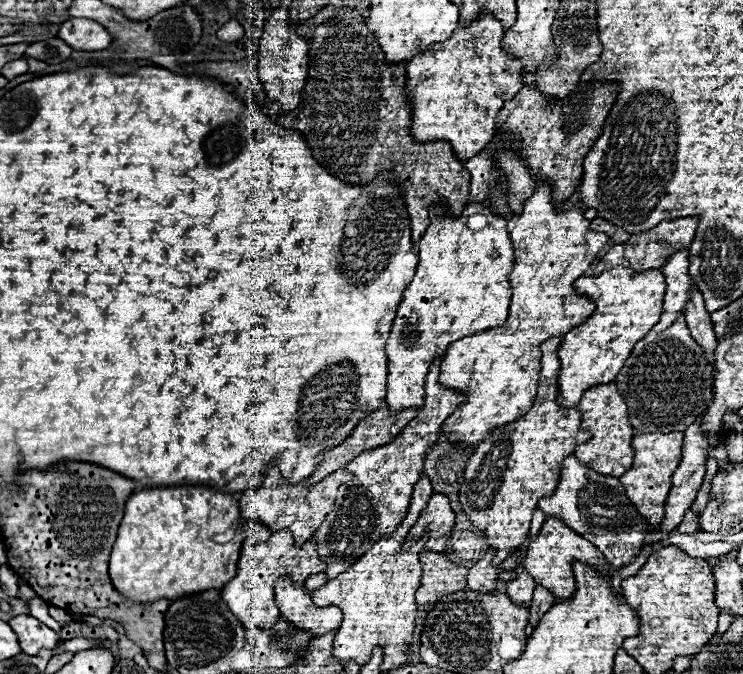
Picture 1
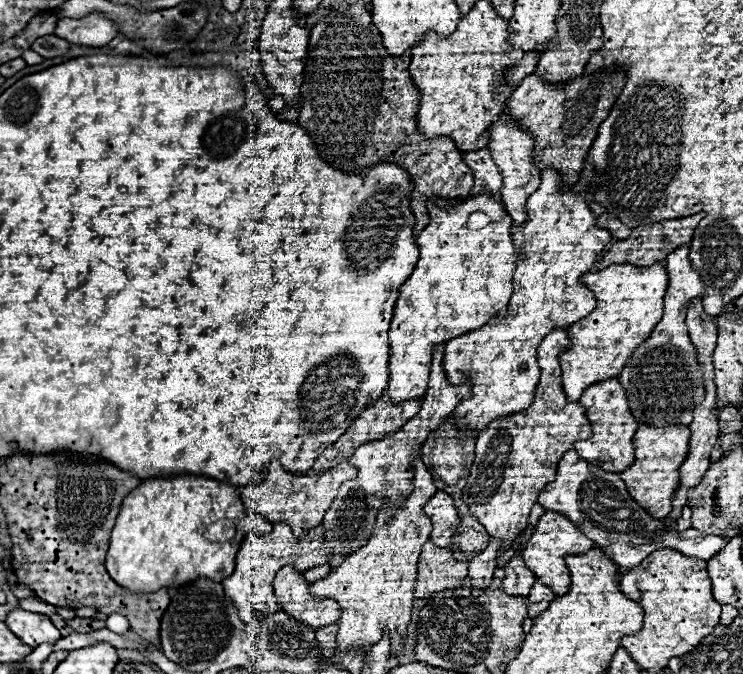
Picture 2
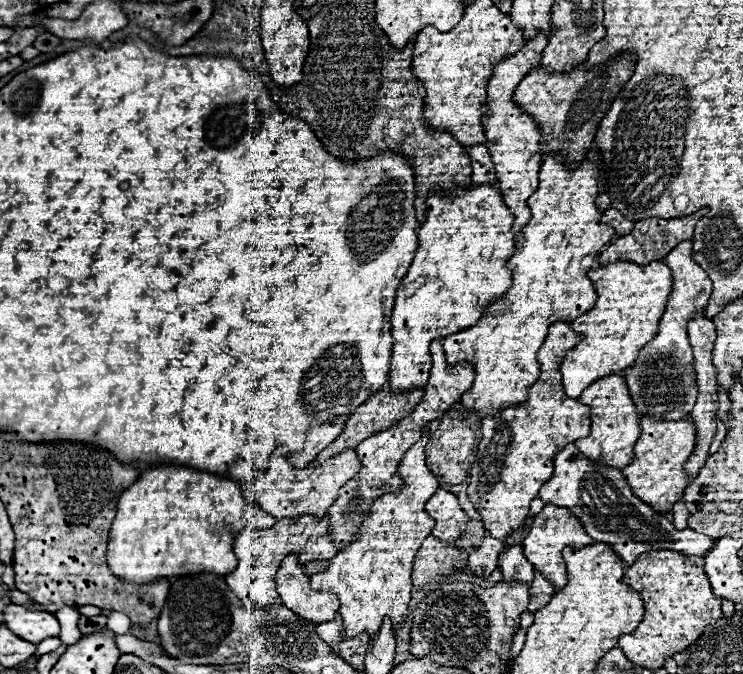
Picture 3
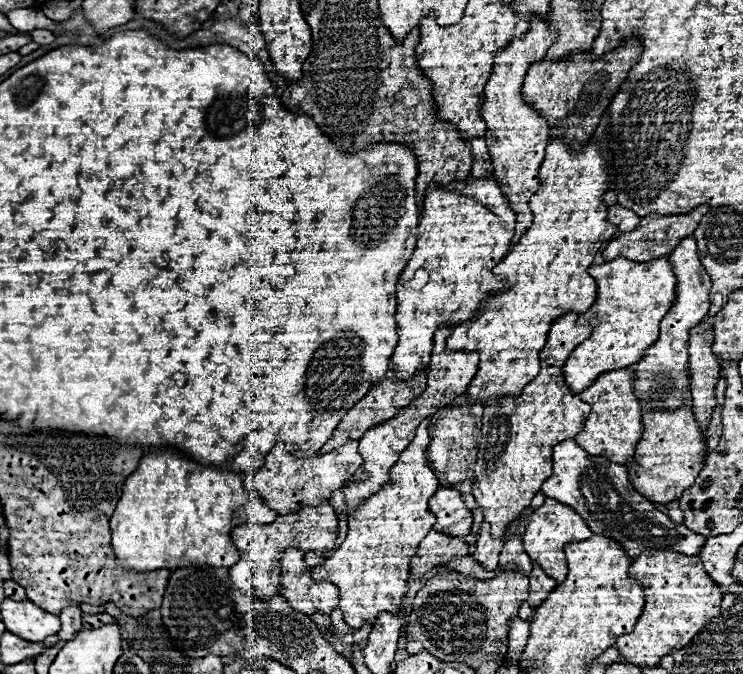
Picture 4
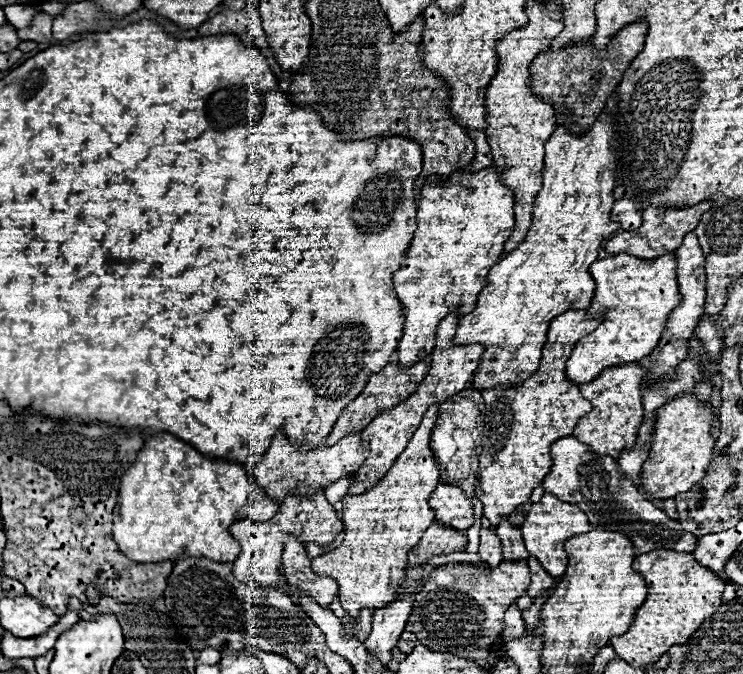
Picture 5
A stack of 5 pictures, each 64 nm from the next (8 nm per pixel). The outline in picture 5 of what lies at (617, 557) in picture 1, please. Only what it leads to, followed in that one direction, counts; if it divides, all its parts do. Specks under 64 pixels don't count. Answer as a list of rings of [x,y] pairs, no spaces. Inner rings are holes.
[[[574,436],[556,440],[550,448],[550,454],[554,464],[550,474],[542,482],[546,492],[552,492],[552,496],[560,496],[560,500],[568,500],[570,504],[584,504],[584,502],[592,504],[592,502],[608,500],[608,508],[598,508],[596,522],[590,522],[592,526],[612,528],[616,532],[626,534],[636,554],[646,554],[660,548],[692,554],[698,536],[684,532],[680,522],[670,520],[662,510],[658,510],[650,500],[646,500],[638,492],[638,488],[630,480],[626,480],[626,476],[622,476],[614,458],[592,452],[588,446],[580,444]]]

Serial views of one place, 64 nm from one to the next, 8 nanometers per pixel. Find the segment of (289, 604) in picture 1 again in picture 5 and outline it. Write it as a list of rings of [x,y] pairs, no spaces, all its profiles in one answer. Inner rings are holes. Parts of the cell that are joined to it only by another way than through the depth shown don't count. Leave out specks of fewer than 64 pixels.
[[[290,538],[284,546],[282,570],[286,584],[290,586],[290,592],[304,592],[310,598],[314,598],[322,608],[328,608],[338,596],[336,580],[312,572],[306,548],[304,544],[296,542],[296,538]]]

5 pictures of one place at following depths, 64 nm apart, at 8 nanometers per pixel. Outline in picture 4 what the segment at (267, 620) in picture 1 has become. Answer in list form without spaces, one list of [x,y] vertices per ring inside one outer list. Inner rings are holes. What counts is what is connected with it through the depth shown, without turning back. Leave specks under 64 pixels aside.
[[[330,504],[318,508],[302,508],[296,514],[278,516],[276,522],[266,526],[244,524],[234,528],[232,542],[240,552],[240,560],[230,568],[230,580],[244,592],[244,596],[254,596],[258,600],[268,600],[278,592],[280,583],[280,559],[288,548],[300,548],[302,552],[316,552],[318,556],[332,556],[336,550],[338,520]]]

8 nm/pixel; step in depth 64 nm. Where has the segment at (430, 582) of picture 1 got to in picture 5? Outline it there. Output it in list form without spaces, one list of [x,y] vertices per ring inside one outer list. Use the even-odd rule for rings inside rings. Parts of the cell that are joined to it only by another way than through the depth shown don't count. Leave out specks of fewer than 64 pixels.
[[[434,522],[424,532],[422,540],[408,554],[408,564],[410,566],[422,566],[432,556],[444,556],[444,554],[450,554],[450,552],[464,552],[466,544],[468,544],[468,540],[462,532],[456,532],[448,526]]]

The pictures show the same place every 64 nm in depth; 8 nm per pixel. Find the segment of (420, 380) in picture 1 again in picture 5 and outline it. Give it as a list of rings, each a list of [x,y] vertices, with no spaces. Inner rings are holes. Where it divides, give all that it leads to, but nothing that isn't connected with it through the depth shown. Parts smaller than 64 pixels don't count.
[[[496,166],[476,174],[456,170],[438,184],[432,176],[424,182],[416,222],[418,228],[408,254],[394,274],[394,288],[404,314],[404,334],[394,358],[404,368],[430,356],[436,328],[444,316],[456,312],[462,318],[476,306],[478,292],[488,286],[488,270],[500,260],[504,240],[512,234],[514,194],[498,180]]]

